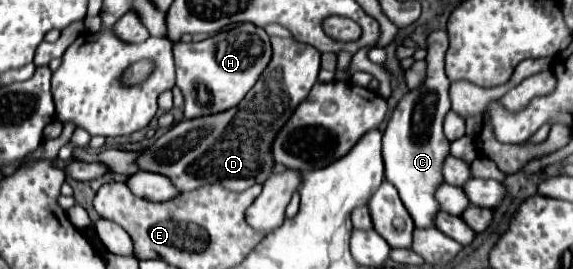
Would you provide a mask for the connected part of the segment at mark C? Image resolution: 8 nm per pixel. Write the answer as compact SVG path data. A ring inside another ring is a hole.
M433 30L427 38L427 80L425 84L401 98L393 110L387 130L383 132L383 162L385 178L397 188L407 212L411 214L415 228L433 228L435 216L441 212L441 206L435 198L437 188L443 180L443 164L449 156L449 140L443 134L443 118L449 112L447 84L445 74L445 52L449 46L447 32Z

